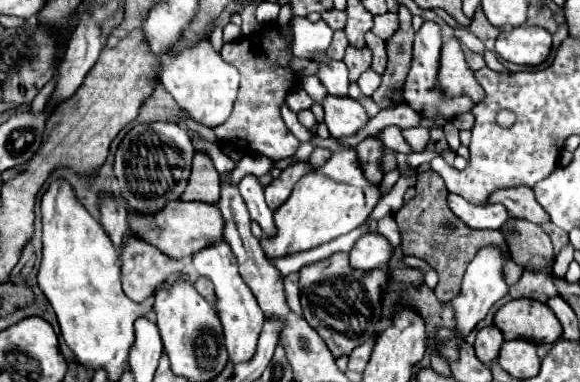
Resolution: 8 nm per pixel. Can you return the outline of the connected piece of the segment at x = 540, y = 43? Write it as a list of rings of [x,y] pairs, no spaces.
[[[513,27],[497,37],[495,51],[517,65],[539,65],[551,51],[551,35],[543,27]]]

